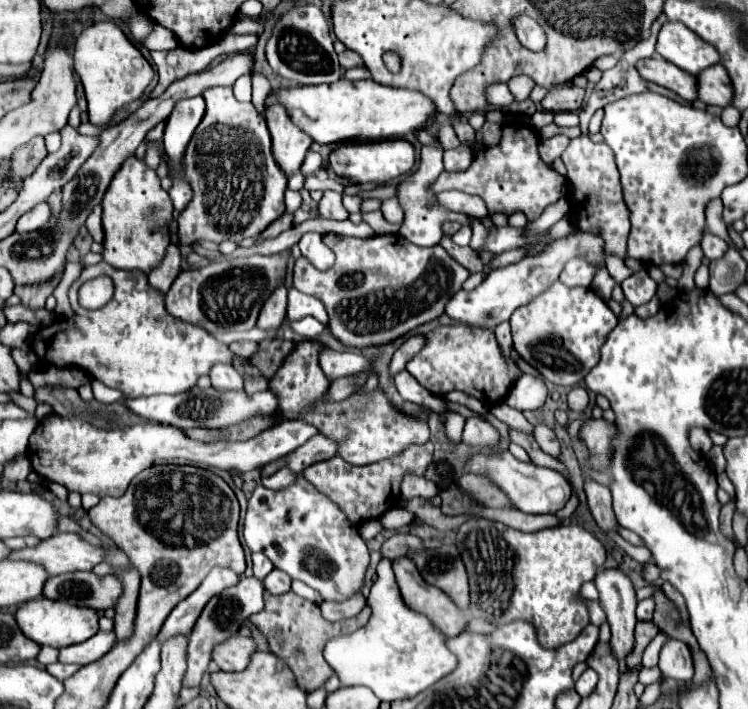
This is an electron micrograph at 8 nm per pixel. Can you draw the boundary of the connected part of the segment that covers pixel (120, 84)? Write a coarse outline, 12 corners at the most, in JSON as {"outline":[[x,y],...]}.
{"outline":[[110,21],[88,25],[74,67],[90,123],[140,101],[152,65]]}

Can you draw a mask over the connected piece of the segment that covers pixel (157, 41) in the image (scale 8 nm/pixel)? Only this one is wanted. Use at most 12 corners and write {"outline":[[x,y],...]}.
{"outline":[[166,27],[154,29],[140,39],[148,51],[170,51],[178,41]]}

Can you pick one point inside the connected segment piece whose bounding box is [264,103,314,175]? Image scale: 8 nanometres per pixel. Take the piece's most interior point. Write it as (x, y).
(289, 145)

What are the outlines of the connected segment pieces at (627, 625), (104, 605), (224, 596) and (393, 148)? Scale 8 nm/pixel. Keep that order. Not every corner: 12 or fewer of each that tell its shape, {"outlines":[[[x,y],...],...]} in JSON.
{"outlines":[[[618,569],[594,579],[612,629],[610,651],[634,649],[636,593]],[[88,571],[48,579],[44,597],[114,609],[122,583]],[[242,577],[208,601],[188,637],[184,687],[198,685],[214,647],[264,607]],[[406,139],[348,143],[330,167],[352,183],[392,183],[412,171]]]}

